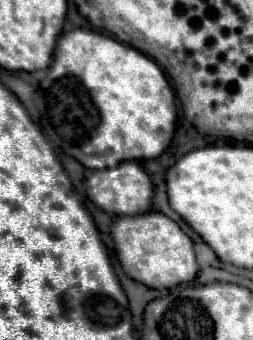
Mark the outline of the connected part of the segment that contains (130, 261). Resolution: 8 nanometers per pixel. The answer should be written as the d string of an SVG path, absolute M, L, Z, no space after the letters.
M162 212L116 218L112 224L112 240L124 272L132 280L142 282L148 288L174 288L182 282L190 282L196 278L198 264L192 240L174 220L170 220Z

